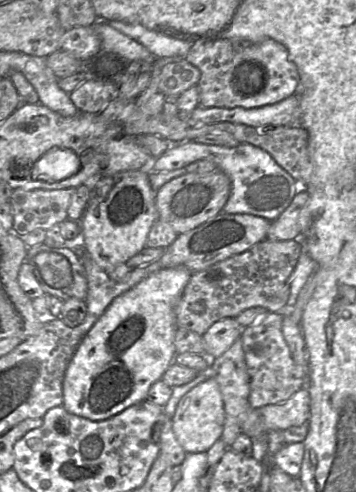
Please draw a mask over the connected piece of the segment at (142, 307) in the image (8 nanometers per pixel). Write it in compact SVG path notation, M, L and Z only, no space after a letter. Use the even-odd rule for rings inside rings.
M184 266L161 269L116 297L77 347L63 379L63 407L92 421L109 419L146 400L154 382L161 380L177 355L174 338L178 328L176 306L191 278Z

